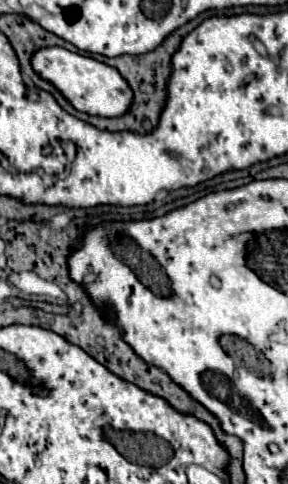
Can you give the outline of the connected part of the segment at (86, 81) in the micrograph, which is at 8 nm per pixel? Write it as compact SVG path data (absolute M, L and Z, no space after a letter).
M50 47L34 53L32 67L40 77L52 81L78 111L84 111L88 115L122 117L124 113L130 111L134 103L134 91L130 89L126 79L118 73L118 69L96 61L94 57L72 53L62 47Z

